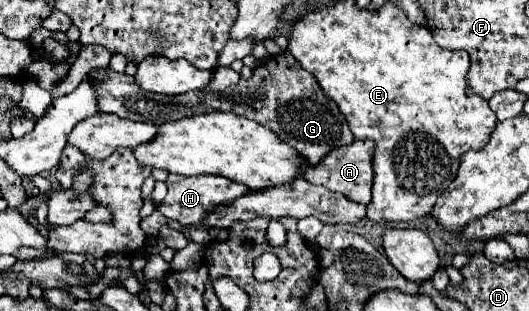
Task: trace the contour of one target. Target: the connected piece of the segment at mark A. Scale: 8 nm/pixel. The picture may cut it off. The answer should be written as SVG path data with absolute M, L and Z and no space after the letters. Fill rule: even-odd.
M355 140L351 146L341 146L333 152L329 152L309 174L305 174L305 180L311 184L325 186L329 190L335 190L339 194L345 194L345 198L369 204L371 202L371 186L373 186L373 140Z

